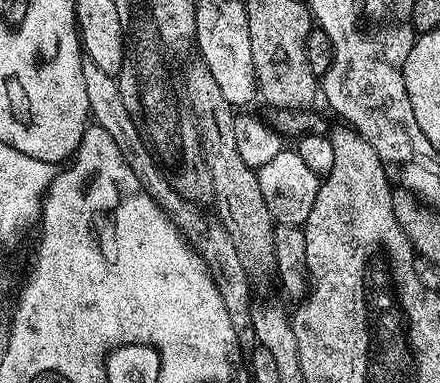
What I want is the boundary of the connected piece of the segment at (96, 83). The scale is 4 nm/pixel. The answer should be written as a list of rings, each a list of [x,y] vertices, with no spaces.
[[[83,58],[84,89],[88,92],[88,105],[93,122],[99,127],[108,129],[112,141],[120,148],[124,161],[128,161],[128,169],[136,173],[136,181],[156,201],[156,205],[174,223],[174,228],[181,233],[183,239],[189,243],[191,249],[204,261],[216,289],[220,289],[220,298],[224,301],[224,309],[228,309],[228,318],[232,321],[232,329],[236,331],[239,341],[254,339],[254,326],[252,325],[252,302],[250,303],[250,283],[252,276],[244,269],[244,261],[240,261],[240,253],[236,253],[236,245],[232,245],[232,237],[223,229],[217,218],[205,215],[203,208],[196,203],[184,201],[172,185],[168,185],[168,177],[156,165],[152,153],[148,153],[148,145],[140,141],[140,133],[136,133],[136,125],[132,125],[132,117],[128,117],[128,109],[120,97],[120,89],[115,76],[104,73],[91,59]]]

